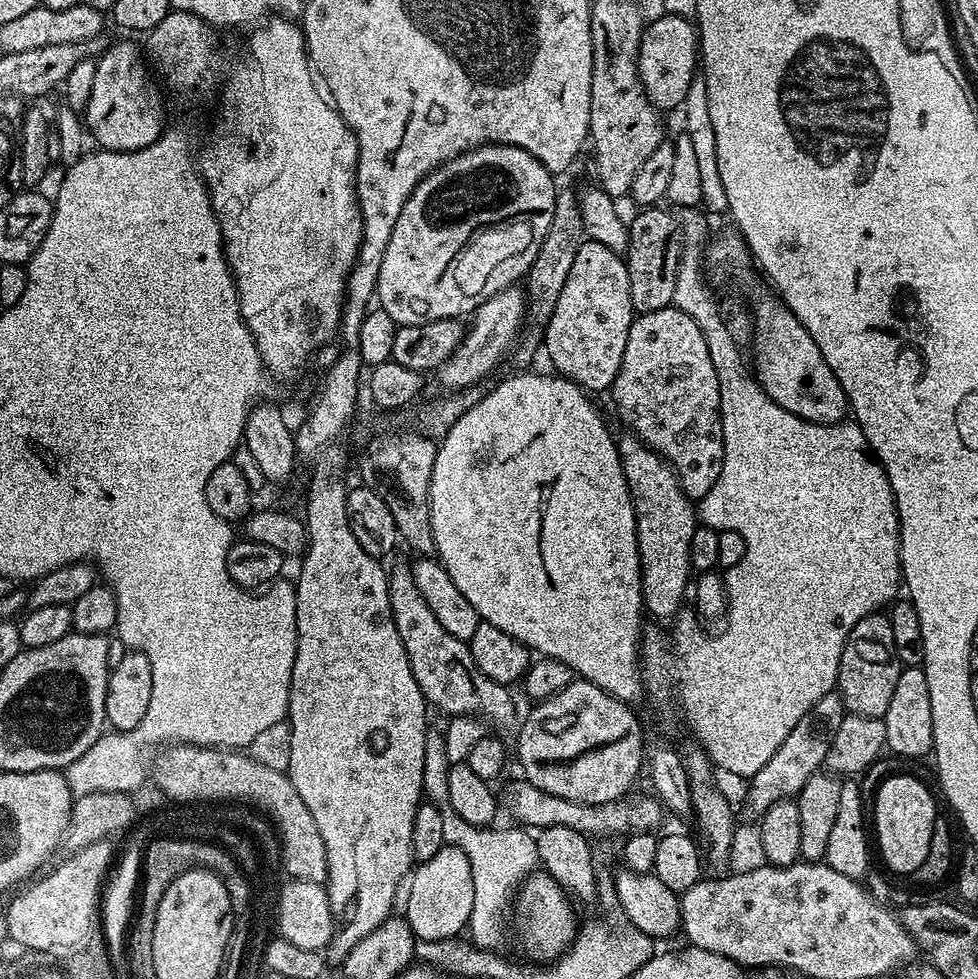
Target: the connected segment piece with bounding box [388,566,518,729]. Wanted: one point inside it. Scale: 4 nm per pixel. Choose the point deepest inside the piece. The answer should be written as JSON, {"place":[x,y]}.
{"place":[450,681]}

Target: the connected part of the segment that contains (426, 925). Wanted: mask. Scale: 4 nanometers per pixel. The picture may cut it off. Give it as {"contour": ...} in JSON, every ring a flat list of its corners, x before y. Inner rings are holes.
{"contour":[[445,844,434,858,419,861,407,881,407,888,406,919,417,941,450,940,467,929,470,910,474,910,474,878,470,875,470,860,458,846]]}

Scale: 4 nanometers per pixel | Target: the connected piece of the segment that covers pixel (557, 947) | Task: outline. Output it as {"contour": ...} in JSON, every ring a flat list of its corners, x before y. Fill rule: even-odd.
{"contour":[[537,870,528,877,520,886,520,891,516,893,514,901,514,928,516,924,516,940,520,943,520,948,529,956,532,962,555,962,567,952,568,947,576,939,578,931,578,921,576,922,576,912,573,901,554,878,550,878,548,873]]}

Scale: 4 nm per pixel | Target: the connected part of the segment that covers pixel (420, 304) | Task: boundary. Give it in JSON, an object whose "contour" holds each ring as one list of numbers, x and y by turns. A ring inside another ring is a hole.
{"contour":[[483,144,481,148,472,148,469,152,450,158,445,164,440,164,433,172,426,174,418,186,406,198,406,206,402,206,402,214,398,214,398,222,394,222,394,234,390,234,390,242,386,246,386,254,382,258,382,270,378,270,375,299,379,307,390,314,390,318,401,324,425,324,431,320,451,320,475,312,477,306,486,302,494,294,504,288,513,287,517,282,527,277,530,266,542,246,542,238,546,238,546,230,550,230,550,222,554,218,554,202,558,191,557,185,552,185,553,173,544,169,544,164,538,162,526,150,514,148,509,144]]}

